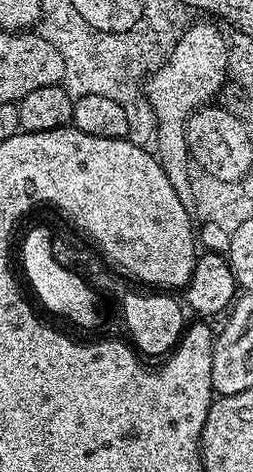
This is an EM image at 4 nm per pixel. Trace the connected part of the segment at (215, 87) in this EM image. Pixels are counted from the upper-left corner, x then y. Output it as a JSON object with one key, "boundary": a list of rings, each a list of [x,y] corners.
{"boundary":[[[195,23],[187,32],[180,34],[177,45],[166,56],[165,62],[156,68],[155,74],[145,83],[147,103],[157,117],[159,126],[157,158],[169,177],[169,185],[173,185],[177,197],[181,197],[185,204],[191,202],[191,189],[187,188],[185,182],[185,173],[189,168],[185,137],[187,118],[200,107],[208,106],[214,100],[211,98],[214,95],[216,98],[222,92],[229,79],[227,73],[229,43],[226,38],[223,40],[222,33],[214,27],[216,24],[211,23]]]}

